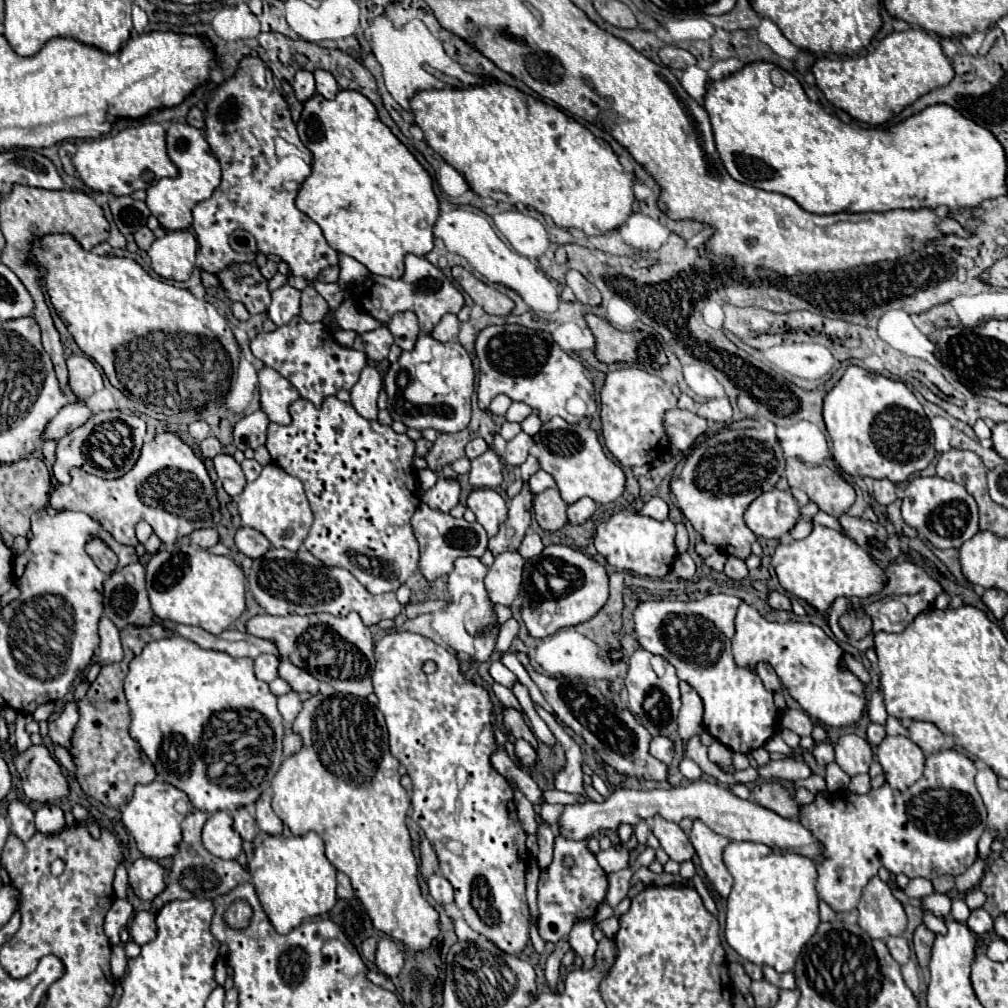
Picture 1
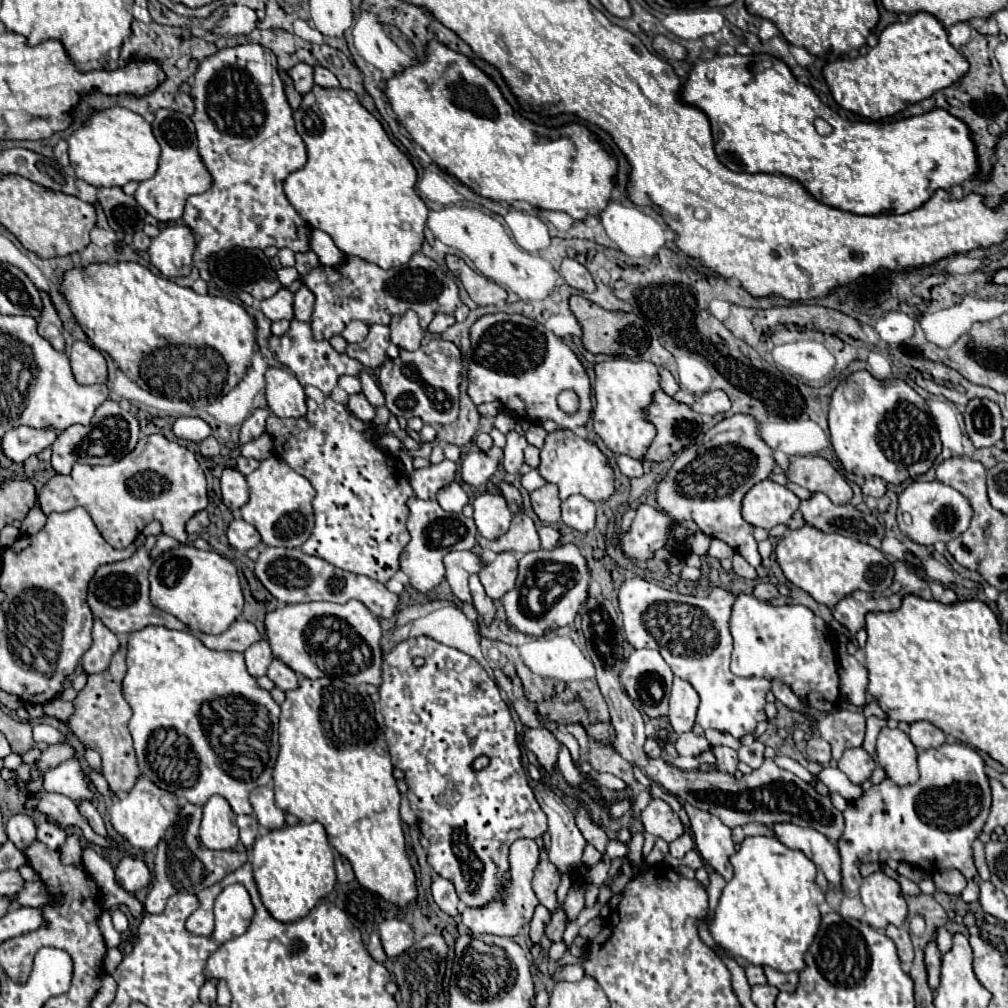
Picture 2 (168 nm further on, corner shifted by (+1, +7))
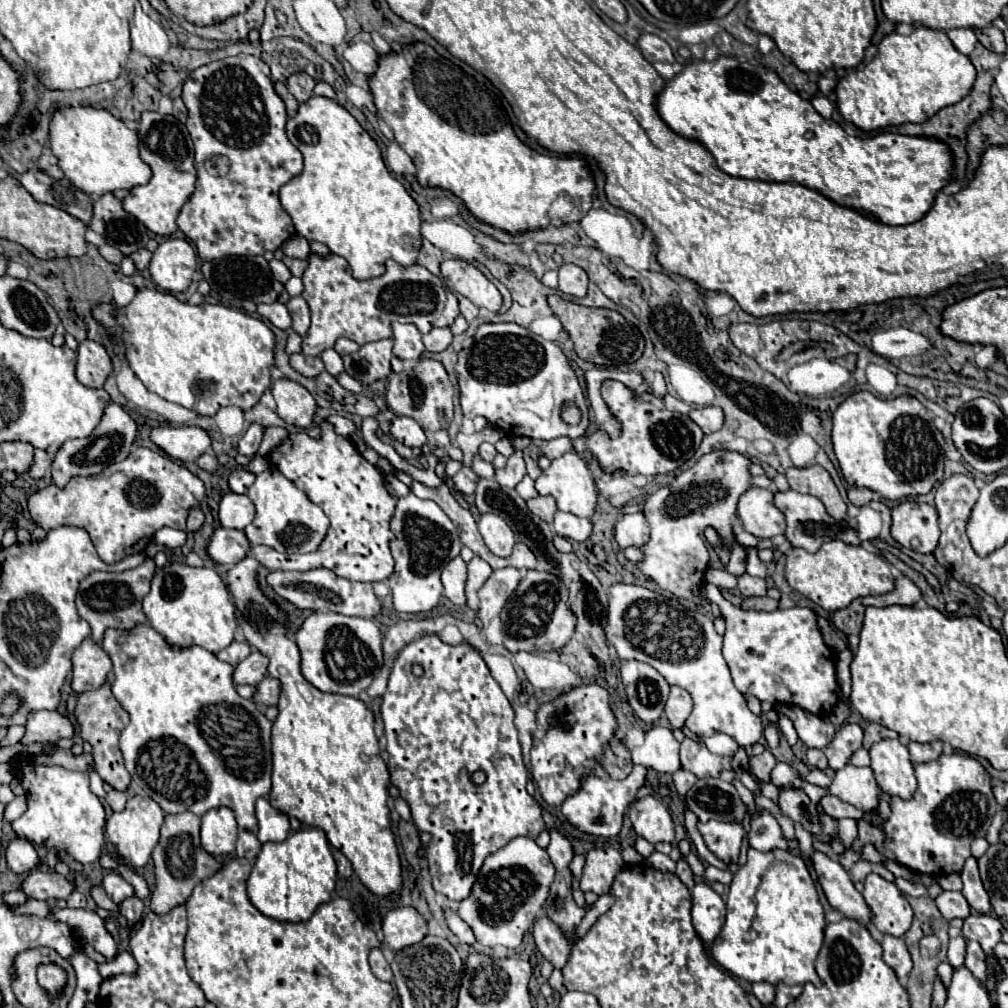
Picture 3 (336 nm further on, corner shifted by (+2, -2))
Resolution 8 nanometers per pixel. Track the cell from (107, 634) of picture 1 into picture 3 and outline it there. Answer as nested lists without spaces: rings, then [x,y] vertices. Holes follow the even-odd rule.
[[[86,639],[72,655],[72,689],[76,693],[98,689],[112,671],[110,657],[100,645]]]

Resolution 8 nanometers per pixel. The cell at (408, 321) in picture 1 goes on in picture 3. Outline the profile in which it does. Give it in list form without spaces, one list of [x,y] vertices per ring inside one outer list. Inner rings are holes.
[[[394,323],[394,355],[398,359],[418,359],[424,351],[422,343],[422,333],[414,325],[404,325],[404,323]]]

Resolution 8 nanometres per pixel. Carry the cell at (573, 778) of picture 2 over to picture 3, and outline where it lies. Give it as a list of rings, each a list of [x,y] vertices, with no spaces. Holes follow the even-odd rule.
[[[634,765],[632,773],[622,779],[622,781],[614,781],[614,779],[600,779],[596,775],[588,775],[586,779],[582,779],[582,791],[570,795],[570,799],[566,799],[562,803],[562,815],[582,833],[594,835],[594,837],[616,837],[622,829],[622,819],[624,819],[624,811],[626,807],[636,799],[638,789],[644,785],[646,781],[646,767],[642,765]]]

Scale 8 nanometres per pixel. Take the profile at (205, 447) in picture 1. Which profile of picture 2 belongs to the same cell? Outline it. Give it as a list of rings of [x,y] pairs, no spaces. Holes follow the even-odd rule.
[[[209,436],[203,442],[199,442],[199,450],[201,450],[203,456],[217,456],[219,454],[219,444],[213,436]]]

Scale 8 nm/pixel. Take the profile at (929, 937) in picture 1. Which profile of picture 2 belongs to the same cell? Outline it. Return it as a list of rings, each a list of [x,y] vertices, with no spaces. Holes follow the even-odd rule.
[[[931,940],[925,946],[925,968],[927,968],[931,988],[935,988],[939,984],[939,962],[941,962],[941,952],[939,952],[937,944]]]

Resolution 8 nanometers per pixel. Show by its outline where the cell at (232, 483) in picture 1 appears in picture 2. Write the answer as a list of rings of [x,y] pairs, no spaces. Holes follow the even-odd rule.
[[[223,468],[221,474],[221,492],[223,492],[223,502],[231,510],[239,510],[247,498],[249,498],[249,488],[245,482],[245,476],[237,468]]]

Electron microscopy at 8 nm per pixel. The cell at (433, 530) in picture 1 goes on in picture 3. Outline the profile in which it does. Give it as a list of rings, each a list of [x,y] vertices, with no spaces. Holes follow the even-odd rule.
[[[414,493],[400,497],[390,519],[394,539],[390,551],[394,557],[394,571],[388,577],[394,609],[400,613],[424,613],[438,605],[442,595],[440,571],[442,567],[460,553],[460,531],[450,517],[434,503],[418,499]]]

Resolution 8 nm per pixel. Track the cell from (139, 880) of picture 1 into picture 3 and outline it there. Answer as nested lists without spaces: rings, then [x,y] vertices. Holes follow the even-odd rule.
[[[110,873],[102,879],[102,887],[106,891],[106,895],[114,901],[114,903],[122,903],[124,899],[132,897],[134,895],[134,889],[130,883],[126,883],[118,873]]]

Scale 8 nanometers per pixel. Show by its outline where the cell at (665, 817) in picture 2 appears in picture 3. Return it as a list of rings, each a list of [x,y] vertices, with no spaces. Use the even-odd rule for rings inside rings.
[[[646,795],[642,799],[632,801],[628,807],[628,817],[632,821],[634,831],[650,843],[670,843],[674,839],[672,817],[666,805],[654,795]]]

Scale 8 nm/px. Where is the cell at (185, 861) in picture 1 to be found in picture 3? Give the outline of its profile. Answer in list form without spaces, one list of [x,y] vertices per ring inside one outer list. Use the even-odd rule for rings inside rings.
[[[190,811],[164,817],[160,841],[152,851],[152,859],[156,867],[156,889],[150,895],[150,909],[158,915],[166,915],[170,909],[184,905],[192,895],[192,889],[202,879],[214,875],[214,871],[220,869],[216,859],[200,847],[198,829],[200,829],[200,817]]]

